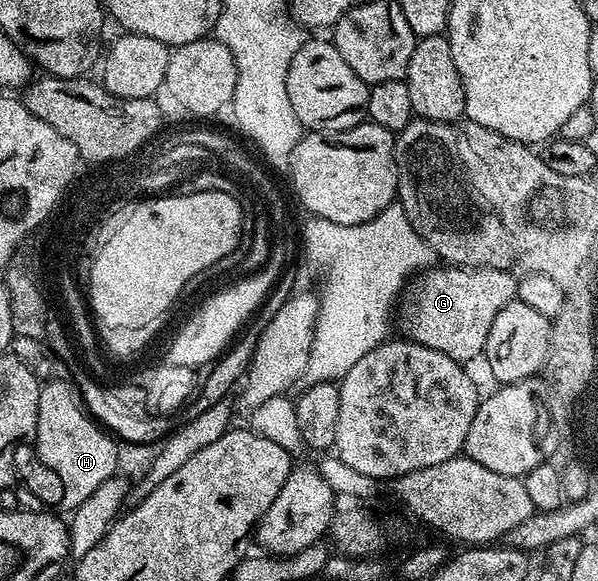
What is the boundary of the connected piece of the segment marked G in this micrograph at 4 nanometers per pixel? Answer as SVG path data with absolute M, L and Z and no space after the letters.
M439 264L434 268L423 270L410 283L409 288L405 294L405 301L402 303L402 306L404 305L403 330L407 333L404 335L412 342L421 344L425 348L433 348L437 352L445 352L445 356L464 364L471 364L475 357L478 359L482 355L485 344L489 340L489 328L493 328L493 320L497 312L501 312L505 304L516 301L517 298L516 275L484 266L468 268Z

